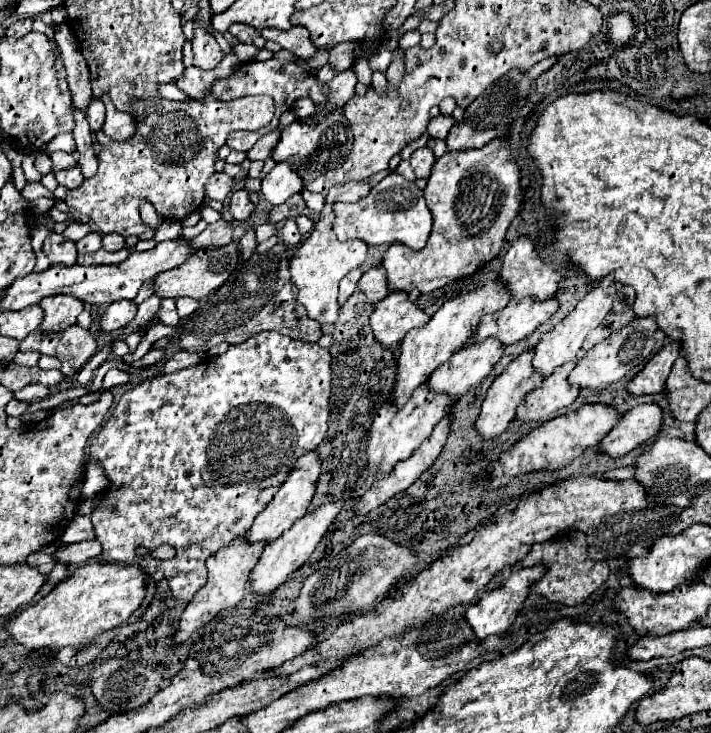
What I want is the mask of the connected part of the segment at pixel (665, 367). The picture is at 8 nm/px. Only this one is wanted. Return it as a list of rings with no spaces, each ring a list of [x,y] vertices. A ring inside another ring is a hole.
[[[671,342],[663,346],[647,364],[645,368],[635,374],[633,380],[627,382],[627,392],[631,396],[643,396],[643,394],[659,394],[665,390],[667,376],[671,372],[673,362],[681,354],[681,346],[677,342]]]

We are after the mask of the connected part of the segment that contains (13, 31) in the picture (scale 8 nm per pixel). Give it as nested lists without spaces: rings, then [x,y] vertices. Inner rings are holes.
[[[19,18],[17,22],[13,22],[13,24],[5,30],[5,34],[7,34],[7,36],[13,36],[13,38],[23,38],[25,34],[31,32],[31,24],[33,24],[33,18]]]

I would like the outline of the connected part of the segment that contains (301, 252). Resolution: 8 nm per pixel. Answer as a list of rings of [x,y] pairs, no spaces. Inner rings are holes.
[[[325,204],[321,214],[319,214],[317,226],[313,228],[313,232],[305,240],[305,244],[297,250],[297,254],[291,258],[291,266],[289,266],[291,282],[299,288],[299,304],[303,304],[307,308],[307,314],[313,320],[319,320],[321,324],[337,320],[337,312],[339,312],[337,286],[339,286],[339,280],[365,262],[367,248],[369,248],[361,240],[339,242],[333,228],[331,228],[333,220],[335,220],[333,206]]]

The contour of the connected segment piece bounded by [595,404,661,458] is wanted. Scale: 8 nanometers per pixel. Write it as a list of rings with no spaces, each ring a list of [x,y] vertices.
[[[639,404],[625,412],[617,426],[595,446],[599,452],[619,458],[637,446],[647,444],[661,428],[661,408],[657,404]]]

